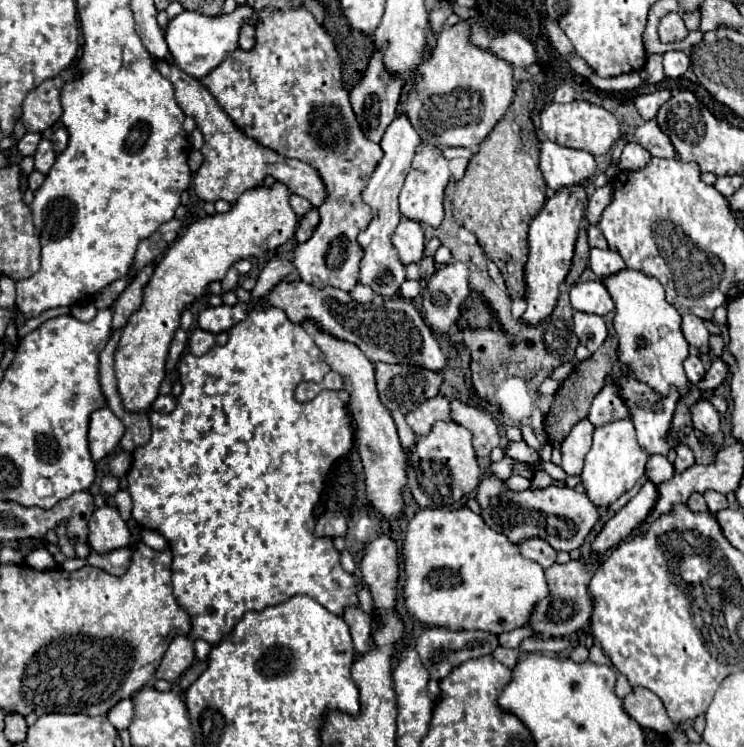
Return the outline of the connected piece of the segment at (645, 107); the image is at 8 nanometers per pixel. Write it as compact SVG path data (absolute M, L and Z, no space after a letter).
M656 90L656 92L650 92L650 94L642 94L634 100L640 116L644 120L652 120L658 112L658 108L670 98L670 92L668 90Z

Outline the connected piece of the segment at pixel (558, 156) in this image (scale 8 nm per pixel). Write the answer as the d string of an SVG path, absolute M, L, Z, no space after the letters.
M544 140L540 144L540 170L548 188L556 192L562 186L584 184L596 172L596 162L594 156L584 150Z

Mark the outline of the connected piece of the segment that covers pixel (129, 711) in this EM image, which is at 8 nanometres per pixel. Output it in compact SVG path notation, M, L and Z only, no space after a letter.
M130 698L118 702L110 712L108 712L108 720L112 722L112 726L116 730L124 730L128 728L128 724L132 722L132 714L134 714L134 704Z

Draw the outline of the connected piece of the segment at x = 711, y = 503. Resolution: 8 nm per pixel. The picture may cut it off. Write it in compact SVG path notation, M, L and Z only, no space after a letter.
M706 492L704 498L706 498L706 504L708 504L710 512L718 512L718 510L722 510L722 508L728 506L724 494L718 494L718 492Z

